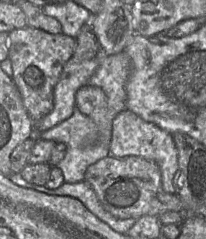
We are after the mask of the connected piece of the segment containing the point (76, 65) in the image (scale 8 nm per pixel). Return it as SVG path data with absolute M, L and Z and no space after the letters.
M99 57L90 60L70 58L54 88L54 108L35 124L35 133L45 132L68 119L74 112L76 92L84 85L99 66Z

